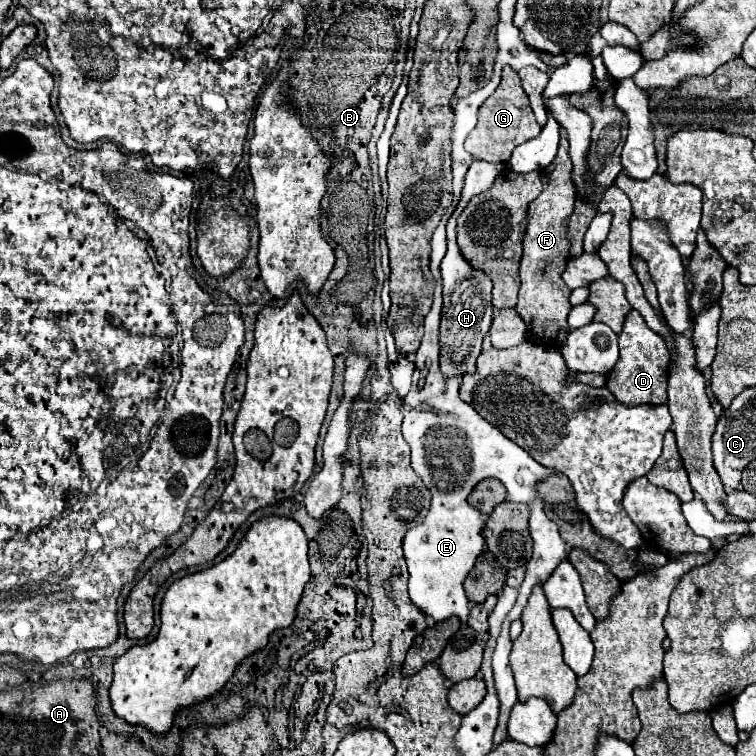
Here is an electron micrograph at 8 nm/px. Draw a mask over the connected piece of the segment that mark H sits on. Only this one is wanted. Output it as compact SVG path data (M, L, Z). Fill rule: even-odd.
M447 224L447 254L441 262L441 278L443 278L443 312L441 312L441 328L439 328L439 344L441 344L439 362L441 362L441 372L445 378L453 378L453 376L461 378L469 372L475 372L475 360L481 354L483 336L487 334L487 330L491 326L491 312L493 312L491 288L493 288L493 284L481 270L471 268L463 260L459 248L457 248L457 240L455 240L455 228L451 228L451 224Z

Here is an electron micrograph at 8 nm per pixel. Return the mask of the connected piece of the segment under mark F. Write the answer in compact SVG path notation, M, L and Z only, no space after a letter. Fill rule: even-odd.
M559 128L559 134L561 134L561 140L559 140L557 156L541 172L543 192L529 204L529 210L527 210L527 230L523 236L523 256L519 266L521 290L519 290L517 312L527 324L527 332L529 332L527 340L543 346L555 346L557 330L561 328L569 330L567 314L571 310L569 306L571 290L563 282L561 274L569 260L569 240L567 240L565 222L573 212L573 202L577 192L571 180L573 162L569 160L569 140L565 140L565 128Z

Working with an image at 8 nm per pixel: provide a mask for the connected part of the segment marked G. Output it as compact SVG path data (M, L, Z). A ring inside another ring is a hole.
M505 66L501 74L501 84L493 92L493 96L489 96L489 100L485 100L485 104L481 104L479 108L477 128L473 128L473 132L467 136L465 150L479 160L507 162L511 158L513 148L533 140L539 132L541 132L541 126L537 124L535 114L529 106L529 98L521 86L519 74L511 66Z

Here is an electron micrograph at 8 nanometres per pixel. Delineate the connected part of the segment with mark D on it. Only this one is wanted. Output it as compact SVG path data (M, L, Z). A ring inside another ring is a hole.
M631 310L625 318L623 332L619 334L621 356L613 372L607 376L607 388L623 404L665 404L667 402L667 378L669 378L669 350L665 338L653 332L637 310ZM655 356L657 358L651 358Z

